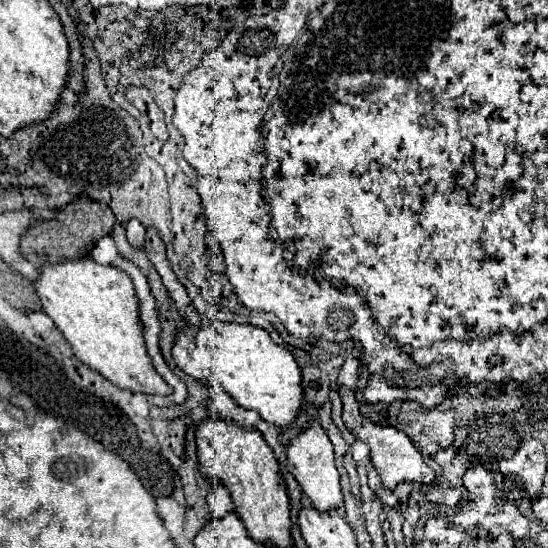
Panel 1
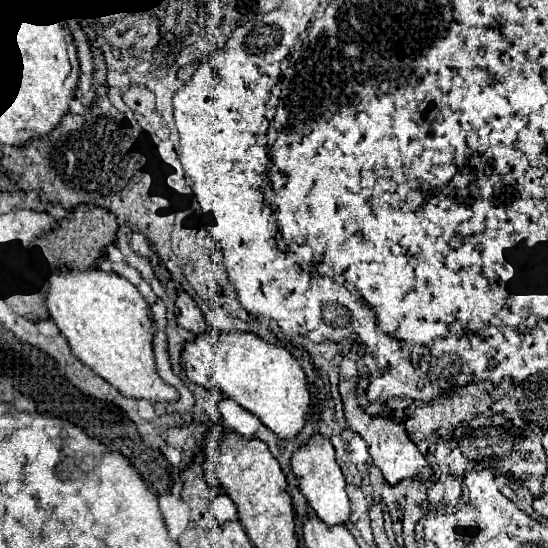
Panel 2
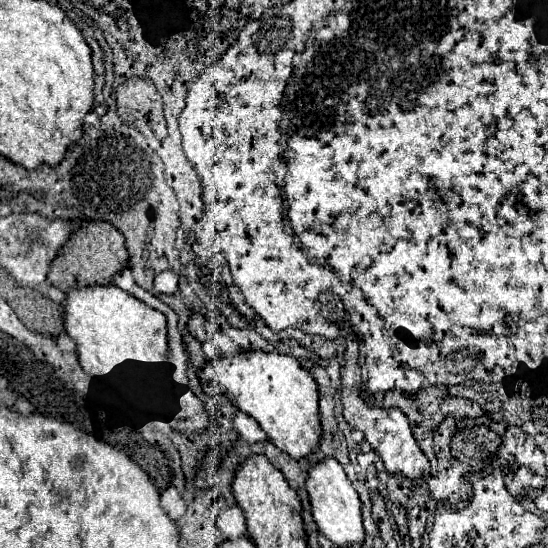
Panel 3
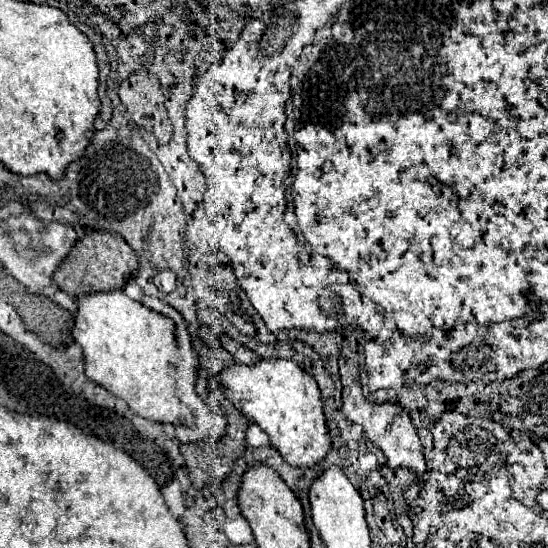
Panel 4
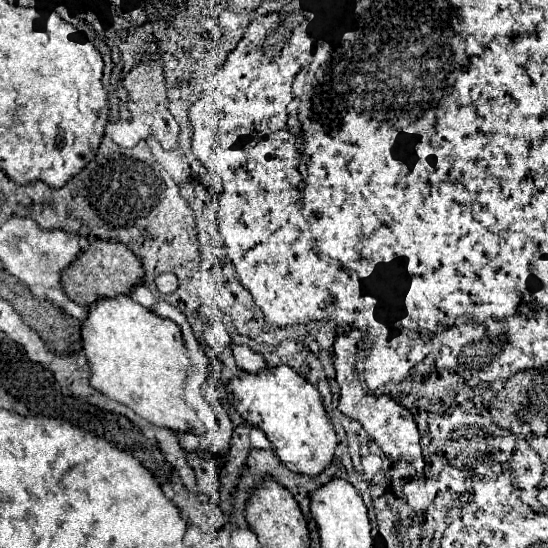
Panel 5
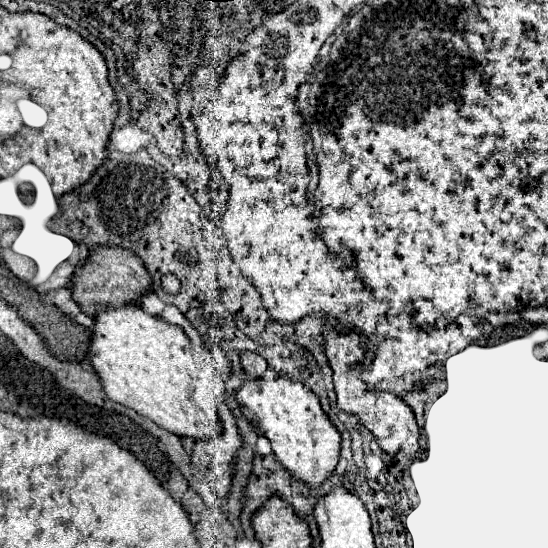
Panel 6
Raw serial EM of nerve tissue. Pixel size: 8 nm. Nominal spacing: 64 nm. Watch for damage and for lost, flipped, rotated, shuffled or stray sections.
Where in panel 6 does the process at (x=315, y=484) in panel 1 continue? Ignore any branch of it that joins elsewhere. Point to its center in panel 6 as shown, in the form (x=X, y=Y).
(x=345, y=524)

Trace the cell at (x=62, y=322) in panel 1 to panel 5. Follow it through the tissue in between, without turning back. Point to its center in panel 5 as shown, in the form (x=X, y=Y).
(x=136, y=358)

